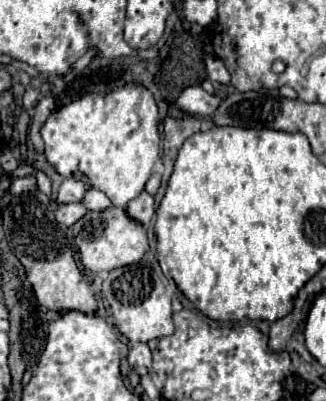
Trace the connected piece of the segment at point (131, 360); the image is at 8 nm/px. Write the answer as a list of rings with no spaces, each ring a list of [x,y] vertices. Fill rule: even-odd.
[[[134,344],[132,348],[130,348],[130,352],[128,352],[128,364],[130,364],[130,368],[136,372],[136,374],[140,374],[140,376],[144,376],[146,372],[148,372],[148,366],[150,366],[150,348],[148,348],[148,344]]]

